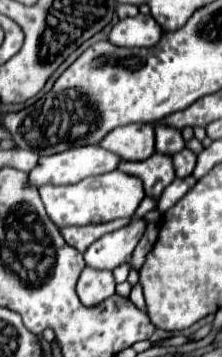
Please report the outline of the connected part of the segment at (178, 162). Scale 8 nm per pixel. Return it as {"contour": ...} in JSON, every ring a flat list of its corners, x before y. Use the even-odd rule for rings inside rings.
{"contour":[[184,148,174,156,174,168,176,168,178,178,190,176,194,172,194,166,196,166,196,154,192,150]]}

